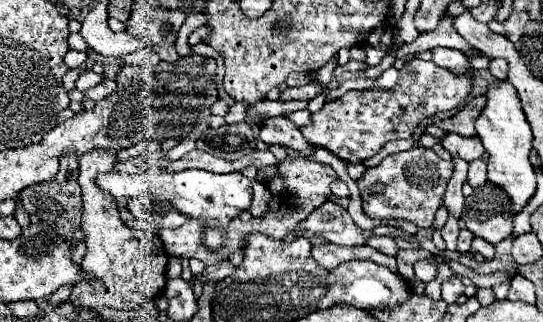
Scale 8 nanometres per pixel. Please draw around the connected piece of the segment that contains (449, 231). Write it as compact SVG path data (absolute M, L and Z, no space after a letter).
M450 213L450 215L448 215L446 225L442 227L442 237L444 237L446 249L456 251L456 237L458 237L458 231L460 231L460 227L458 227L458 217Z

